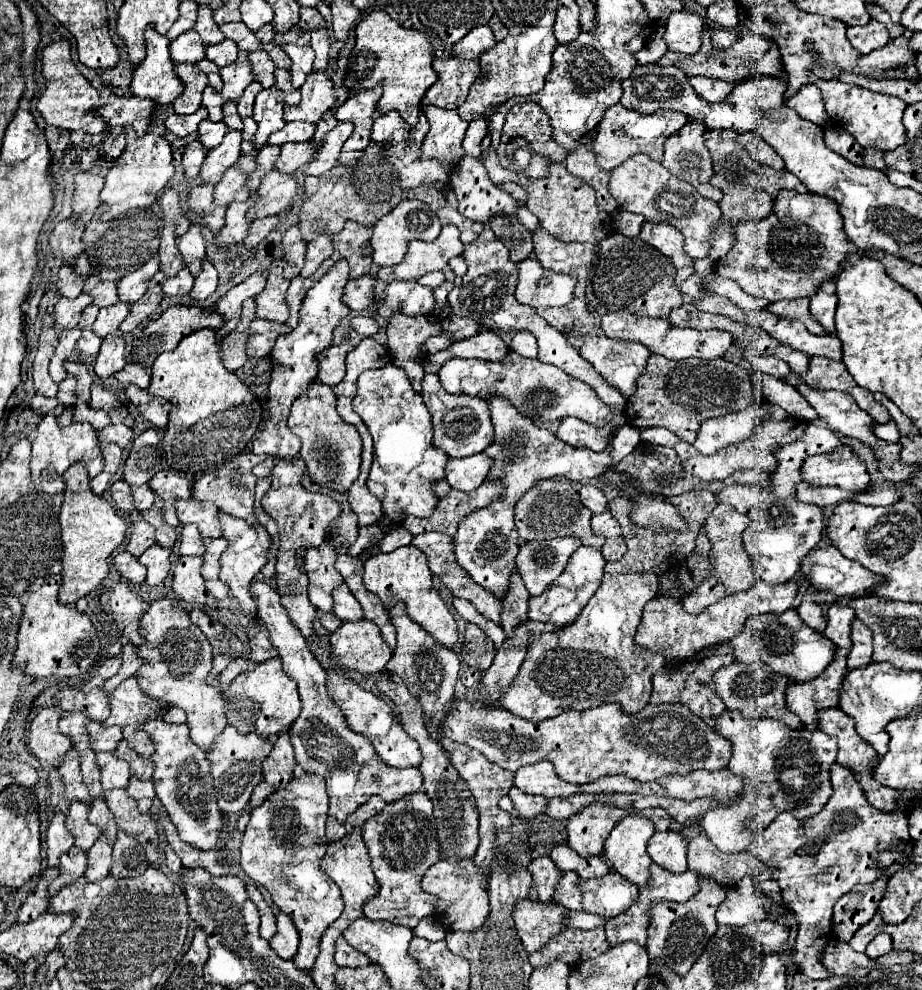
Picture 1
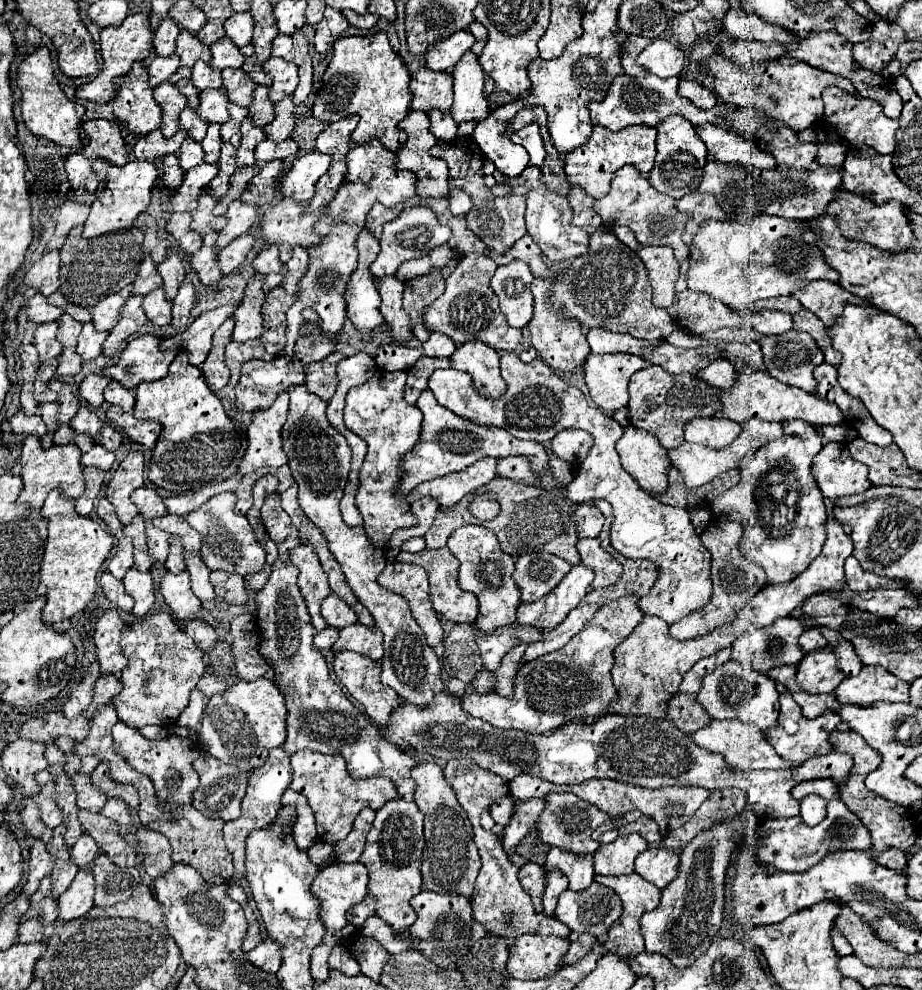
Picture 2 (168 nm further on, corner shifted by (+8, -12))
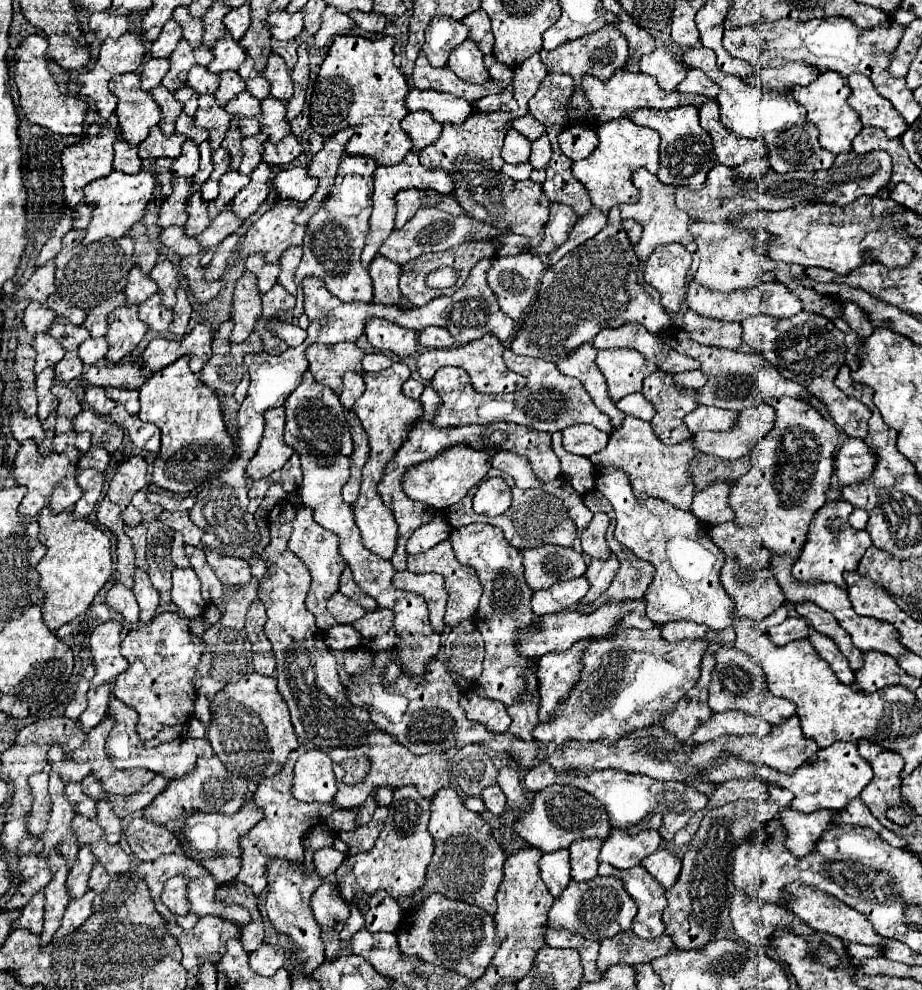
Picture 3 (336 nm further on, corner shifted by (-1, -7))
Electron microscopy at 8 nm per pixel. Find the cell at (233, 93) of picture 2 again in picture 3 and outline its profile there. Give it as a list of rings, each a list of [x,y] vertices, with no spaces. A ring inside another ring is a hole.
[[[224,71],[220,73],[220,87],[216,91],[216,99],[220,105],[226,105],[232,97],[242,93],[246,89],[244,79],[240,79],[238,71]]]

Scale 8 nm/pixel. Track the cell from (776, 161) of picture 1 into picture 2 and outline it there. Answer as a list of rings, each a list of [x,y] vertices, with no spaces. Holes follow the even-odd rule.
[[[703,124],[703,128],[695,128],[697,136],[705,142],[709,156],[717,162],[741,164],[751,168],[775,168],[775,158],[757,146],[751,146],[745,138],[735,132],[727,132],[715,124]]]

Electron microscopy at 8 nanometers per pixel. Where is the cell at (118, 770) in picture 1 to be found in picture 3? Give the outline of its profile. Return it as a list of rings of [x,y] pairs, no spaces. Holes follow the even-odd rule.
[[[68,783],[66,785],[66,795],[74,805],[74,811],[86,817],[94,817],[96,815],[96,801],[90,799],[84,791],[82,791],[82,783]]]

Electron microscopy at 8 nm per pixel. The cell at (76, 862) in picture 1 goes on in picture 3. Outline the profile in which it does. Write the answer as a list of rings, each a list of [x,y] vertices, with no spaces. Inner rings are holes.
[[[44,891],[32,897],[32,901],[22,909],[22,915],[12,923],[14,929],[30,929],[32,933],[42,931],[42,921],[44,921]]]

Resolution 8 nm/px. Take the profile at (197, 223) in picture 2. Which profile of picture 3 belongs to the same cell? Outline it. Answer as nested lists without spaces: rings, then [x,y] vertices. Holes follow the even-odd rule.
[[[196,191],[192,195],[192,199],[188,201],[188,213],[190,213],[190,219],[188,223],[184,225],[184,231],[186,235],[192,235],[196,237],[198,233],[202,233],[204,229],[208,229],[210,225],[210,217],[208,217],[208,201],[202,199],[202,195]]]

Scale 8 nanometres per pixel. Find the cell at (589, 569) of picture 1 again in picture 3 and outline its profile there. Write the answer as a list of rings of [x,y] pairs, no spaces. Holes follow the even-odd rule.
[[[584,575],[576,579],[560,581],[554,587],[536,591],[532,595],[532,611],[534,615],[546,615],[546,613],[576,609],[576,605],[588,593],[588,589],[590,589],[590,581]]]

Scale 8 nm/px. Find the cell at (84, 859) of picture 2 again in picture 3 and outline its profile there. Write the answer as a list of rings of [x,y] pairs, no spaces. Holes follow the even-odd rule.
[[[88,845],[80,847],[76,863],[74,863],[74,867],[68,875],[70,897],[80,897],[88,891],[88,877],[90,877],[90,871],[92,871],[94,863],[96,863],[96,857],[92,853],[92,847],[88,847]]]

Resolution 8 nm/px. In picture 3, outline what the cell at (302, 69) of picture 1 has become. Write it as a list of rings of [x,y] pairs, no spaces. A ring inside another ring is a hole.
[[[272,53],[270,55],[270,61],[268,61],[268,67],[264,71],[264,77],[270,81],[272,89],[270,89],[270,95],[276,97],[276,99],[282,99],[282,101],[288,101],[294,93],[294,83],[292,83],[292,77],[290,77],[290,71],[284,63],[284,59],[278,55],[278,53]]]

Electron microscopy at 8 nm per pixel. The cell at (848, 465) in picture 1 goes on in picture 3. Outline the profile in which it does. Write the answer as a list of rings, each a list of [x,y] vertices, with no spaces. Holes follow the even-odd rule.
[[[848,437],[836,455],[836,477],[842,487],[864,483],[872,475],[876,459],[870,447],[856,437]]]

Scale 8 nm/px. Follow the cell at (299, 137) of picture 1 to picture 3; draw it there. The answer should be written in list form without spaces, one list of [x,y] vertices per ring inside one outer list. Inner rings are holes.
[[[288,133],[280,143],[264,143],[262,159],[270,165],[288,165],[302,153],[302,145],[298,143],[294,133]]]

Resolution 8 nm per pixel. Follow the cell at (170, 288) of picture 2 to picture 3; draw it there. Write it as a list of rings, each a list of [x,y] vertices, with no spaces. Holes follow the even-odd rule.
[[[162,259],[156,263],[156,267],[150,271],[150,277],[158,283],[162,303],[164,307],[176,305],[176,289],[178,289],[178,269],[170,259]]]

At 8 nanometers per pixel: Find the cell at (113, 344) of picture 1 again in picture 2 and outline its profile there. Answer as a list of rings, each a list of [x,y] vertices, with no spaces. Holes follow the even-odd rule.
[[[91,374],[87,376],[81,384],[79,384],[79,396],[93,408],[99,408],[103,404],[103,388],[109,384],[111,380],[101,376],[101,374]]]

